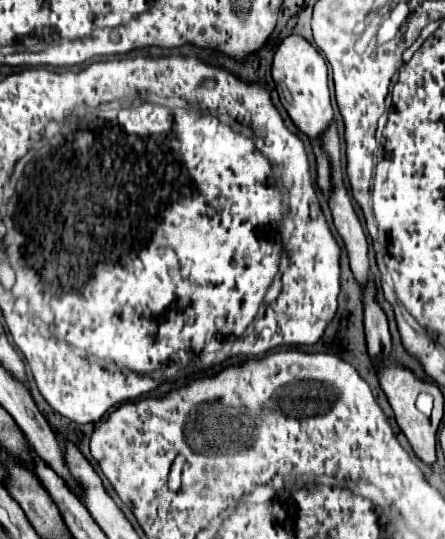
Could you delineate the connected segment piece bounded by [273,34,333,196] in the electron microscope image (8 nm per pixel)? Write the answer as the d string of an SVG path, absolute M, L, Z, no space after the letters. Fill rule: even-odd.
M291 34L279 44L279 48L273 56L273 80L277 84L279 100L285 106L287 114L291 116L295 126L301 132L305 132L313 142L313 152L317 156L317 182L327 196L327 192L329 192L329 158L325 158L325 152L315 142L317 136L321 134L321 130L333 118L333 110L331 110L331 102L329 102L329 88L327 88L325 60L317 52L317 48L311 46L303 36Z

